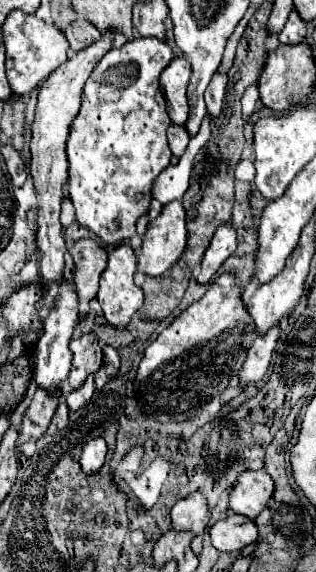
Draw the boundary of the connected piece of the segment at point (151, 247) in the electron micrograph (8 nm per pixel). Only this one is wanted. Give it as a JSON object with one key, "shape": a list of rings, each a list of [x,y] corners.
{"shape":[[[181,201],[167,203],[161,215],[149,223],[143,237],[137,269],[149,277],[161,277],[181,259],[187,247],[187,223]]]}

